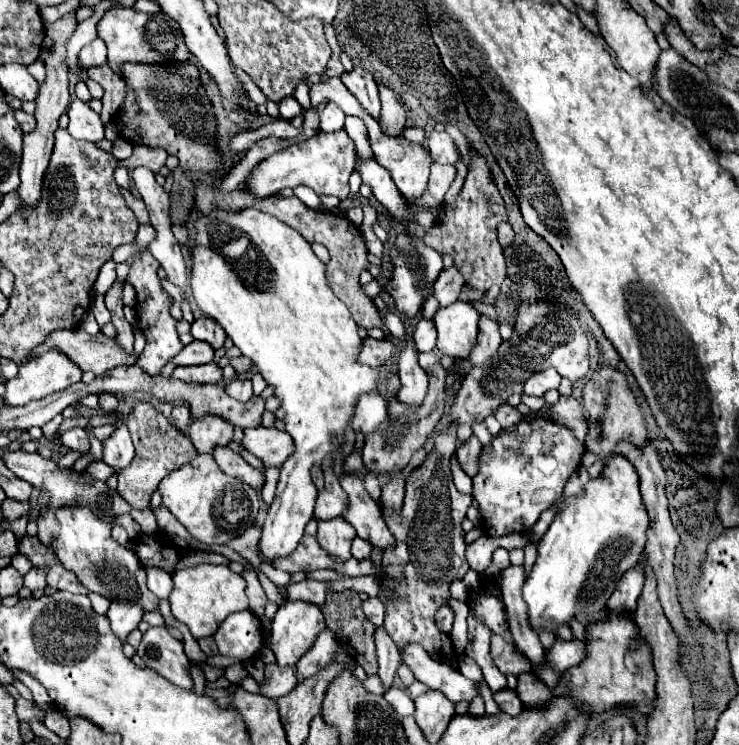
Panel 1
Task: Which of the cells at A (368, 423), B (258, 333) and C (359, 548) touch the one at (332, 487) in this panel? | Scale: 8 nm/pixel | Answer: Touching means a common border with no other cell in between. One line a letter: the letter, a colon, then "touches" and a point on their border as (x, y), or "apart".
A: apart
B: touches (314, 504)
C: apart

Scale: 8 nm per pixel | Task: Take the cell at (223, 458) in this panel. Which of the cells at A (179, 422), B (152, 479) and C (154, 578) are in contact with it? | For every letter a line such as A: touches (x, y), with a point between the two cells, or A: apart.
A: apart
B: apart
C: apart

